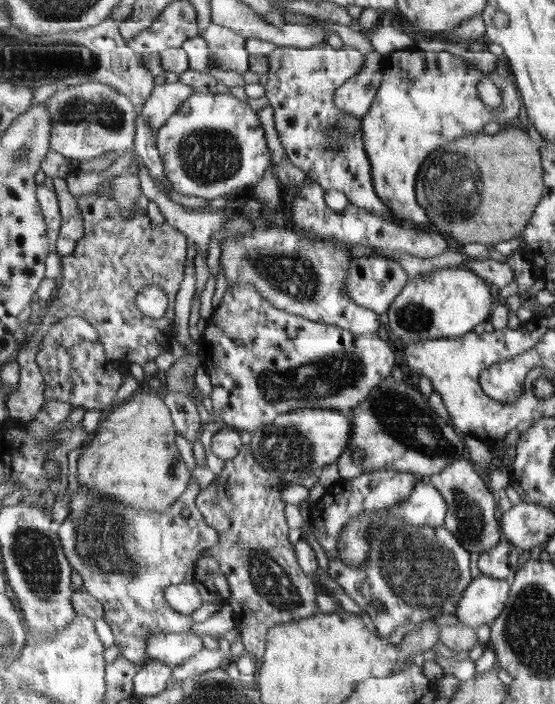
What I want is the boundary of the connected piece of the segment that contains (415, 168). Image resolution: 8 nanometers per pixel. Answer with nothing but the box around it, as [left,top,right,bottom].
[363,48,521,228]

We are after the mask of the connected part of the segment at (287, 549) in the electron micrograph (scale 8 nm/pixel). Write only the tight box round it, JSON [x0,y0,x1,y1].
[196,444,320,662]

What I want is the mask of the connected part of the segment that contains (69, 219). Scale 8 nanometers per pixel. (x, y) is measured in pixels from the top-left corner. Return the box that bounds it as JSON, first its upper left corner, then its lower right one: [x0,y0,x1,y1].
[54,177,86,257]

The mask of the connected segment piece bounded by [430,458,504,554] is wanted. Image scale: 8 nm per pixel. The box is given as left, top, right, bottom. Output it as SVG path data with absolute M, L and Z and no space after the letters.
M457 459L439 475L431 477L430 483L443 494L448 504L444 527L457 536L463 547L471 552L483 554L497 547L504 540L497 500L487 488L487 482L481 478L480 472L471 459Z

